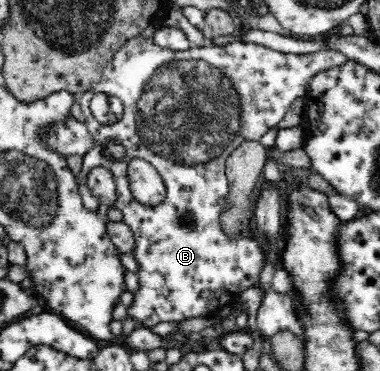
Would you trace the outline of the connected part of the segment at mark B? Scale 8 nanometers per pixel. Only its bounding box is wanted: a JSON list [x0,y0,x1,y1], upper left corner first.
[75,32,349,328]

